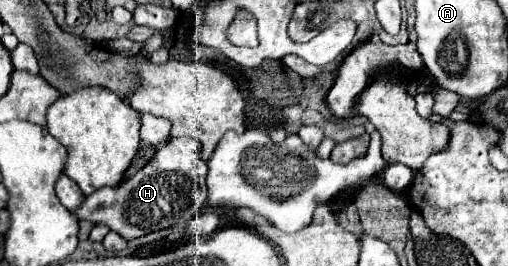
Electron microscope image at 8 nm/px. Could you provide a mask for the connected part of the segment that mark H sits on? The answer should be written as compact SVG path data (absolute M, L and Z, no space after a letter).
M169 138L163 142L155 156L135 176L117 188L99 188L87 196L73 212L79 220L93 224L101 222L125 240L135 240L155 230L189 222L207 202L207 162L201 158L201 144L193 138Z

